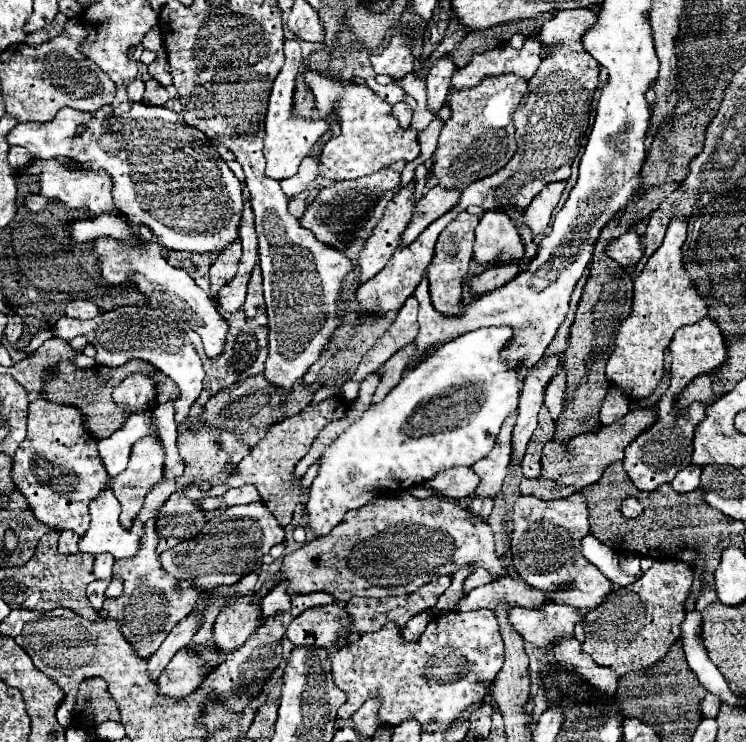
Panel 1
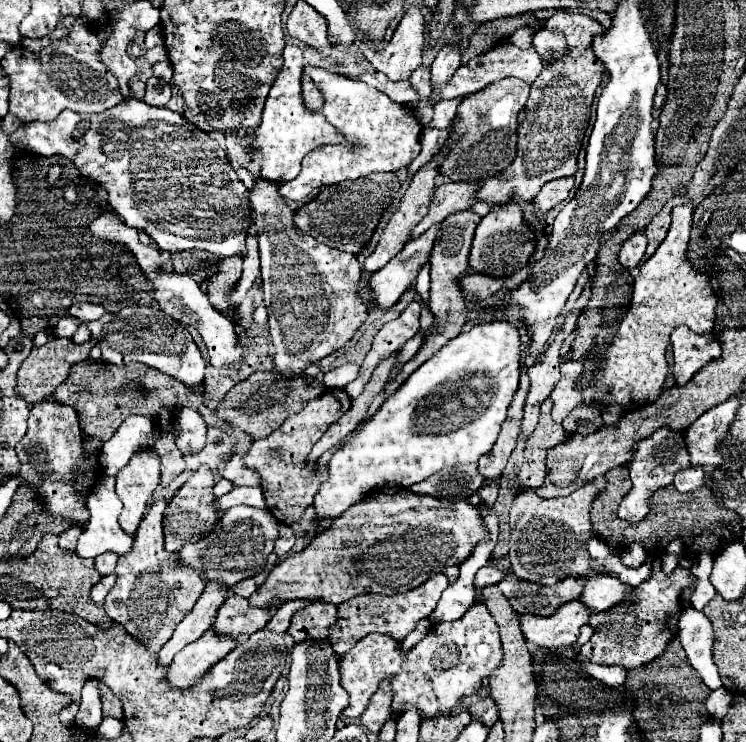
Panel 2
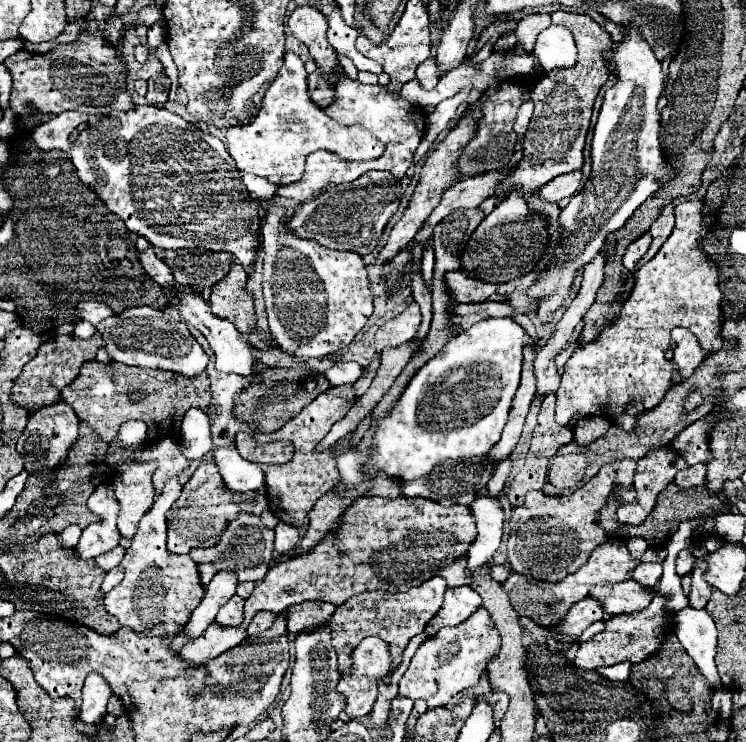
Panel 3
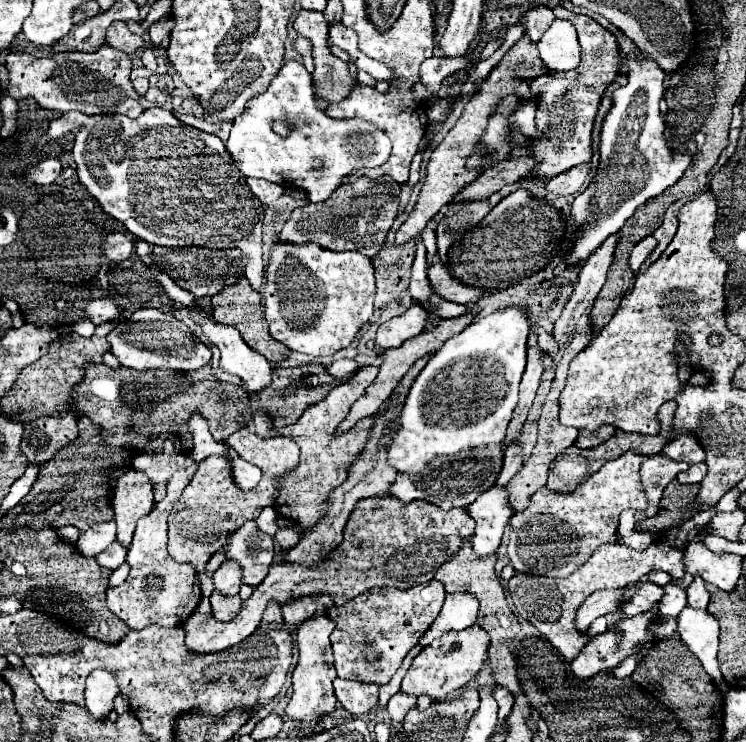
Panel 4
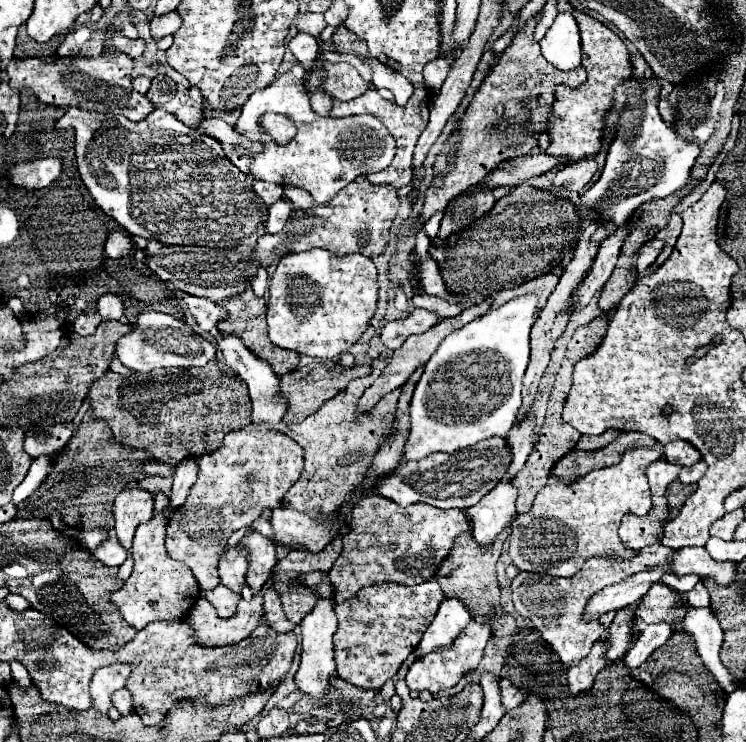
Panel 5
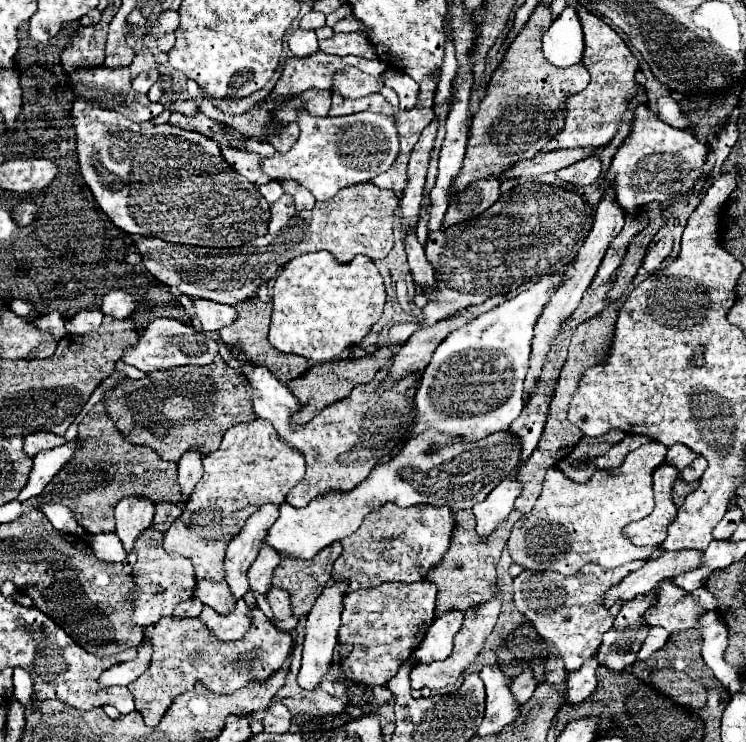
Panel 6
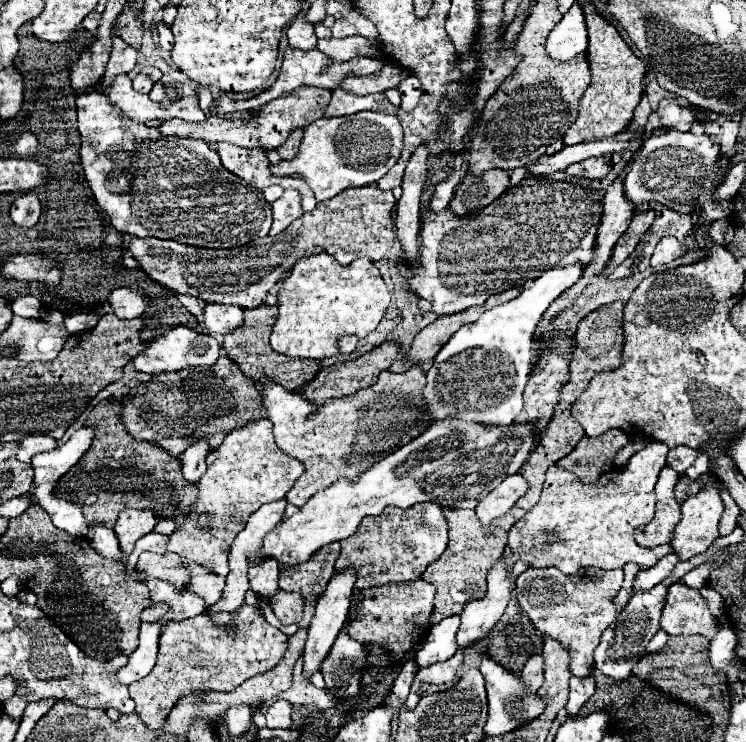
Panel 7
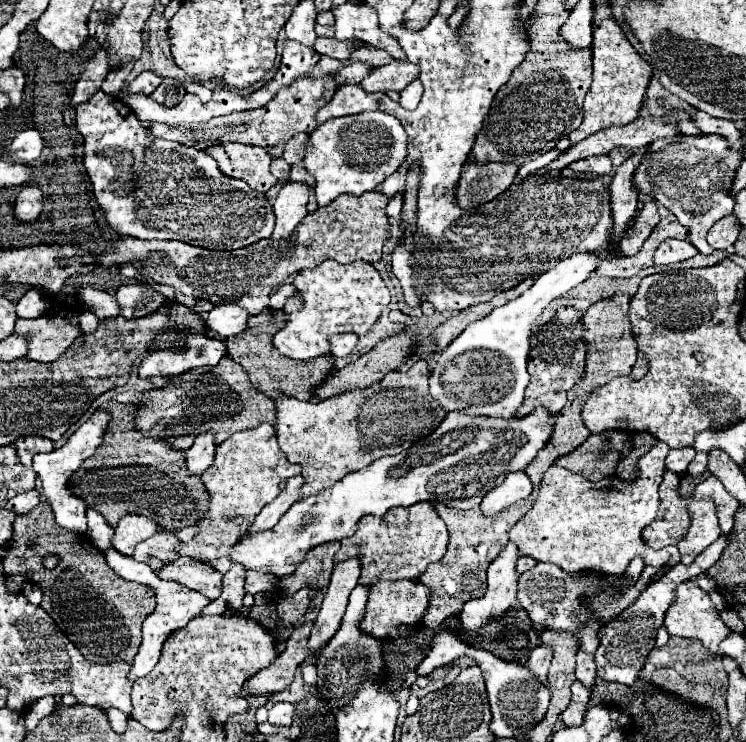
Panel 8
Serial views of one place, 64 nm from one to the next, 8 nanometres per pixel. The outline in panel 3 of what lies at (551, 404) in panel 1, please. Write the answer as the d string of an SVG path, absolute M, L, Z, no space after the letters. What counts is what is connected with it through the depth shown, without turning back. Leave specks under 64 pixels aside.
M688 200L676 206L676 224L668 240L662 244L658 254L646 262L636 274L634 274L634 288L630 298L626 300L622 314L616 318L616 322L610 328L604 328L596 342L586 344L578 348L572 358L564 366L560 388L556 390L556 422L568 424L572 416L604 416L616 424L620 424L624 430L634 428L634 416L654 408L670 390L670 378L672 378L672 364L666 358L666 350L670 346L670 332L676 326L684 326L690 332L696 334L700 344L712 352L720 350L722 346L728 346L722 340L720 326L722 326L722 292L718 288L718 274L716 266L708 262L708 258L698 250L698 238L708 232L708 228L702 224L704 204L702 200Z

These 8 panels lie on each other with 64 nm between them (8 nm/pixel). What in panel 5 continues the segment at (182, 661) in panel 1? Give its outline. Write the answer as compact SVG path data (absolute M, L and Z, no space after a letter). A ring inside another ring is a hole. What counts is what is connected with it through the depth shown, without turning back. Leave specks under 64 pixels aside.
M368 494L352 510L350 530L344 534L344 548L330 572L300 574L298 584L316 588L326 578L334 588L336 604L352 598L358 590L370 584L396 582L402 586L414 586L436 574L436 568L446 560L454 540L462 532L472 532L472 522L464 510L440 510L428 504L412 504L402 508L394 500ZM272 578L264 584L260 592L254 594L250 602L240 600L238 612L228 620L218 618L216 610L212 608L212 604L208 604L208 600L204 600L204 596L198 598L192 612L186 616L188 624L192 624L192 630L196 632L196 642L208 648L218 648L218 646L236 644L246 636L250 636L250 632L262 620L262 598L268 588L274 588Z

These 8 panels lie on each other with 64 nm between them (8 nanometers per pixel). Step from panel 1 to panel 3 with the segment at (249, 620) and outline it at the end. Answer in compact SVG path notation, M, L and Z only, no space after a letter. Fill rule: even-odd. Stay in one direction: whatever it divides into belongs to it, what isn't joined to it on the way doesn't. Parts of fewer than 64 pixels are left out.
M235 594L220 608L216 616L216 624L220 626L240 626L243 621L243 609L245 600ZM268 610L258 612L258 614L252 618L252 626L248 626L248 628L246 628L248 636L254 636L254 634L262 632L264 628L268 628L268 626L272 624L272 620L274 620L274 618L276 618L276 614L274 614L274 612L268 612Z

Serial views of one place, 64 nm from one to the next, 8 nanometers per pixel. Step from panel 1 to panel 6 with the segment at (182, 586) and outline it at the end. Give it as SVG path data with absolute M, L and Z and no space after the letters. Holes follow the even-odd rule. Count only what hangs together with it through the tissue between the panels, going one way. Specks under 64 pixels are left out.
M188 450L180 462L178 462L178 486L180 486L180 504L184 498L190 496L190 492L194 490L196 482L202 478L204 470L202 470L202 456L194 450ZM146 528L134 544L134 550L138 554L138 560L132 570L132 580L134 580L134 590L128 594L128 600L132 602L132 622L146 628L148 624L158 622L164 616L174 614L174 606L190 600L194 596L194 586L196 586L196 576L192 564L182 558L182 556L170 556L162 548L162 530L156 528ZM156 588L162 588L156 592Z

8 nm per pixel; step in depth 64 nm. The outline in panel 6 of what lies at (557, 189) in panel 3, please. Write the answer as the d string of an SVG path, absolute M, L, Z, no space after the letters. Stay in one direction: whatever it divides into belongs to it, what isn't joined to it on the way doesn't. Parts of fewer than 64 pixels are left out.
M588 156L584 160L578 160L566 168L562 168L558 174L558 178L564 182L564 184L570 184L574 188L580 188L580 186L588 186L588 184L594 184L600 176L600 160L596 156Z

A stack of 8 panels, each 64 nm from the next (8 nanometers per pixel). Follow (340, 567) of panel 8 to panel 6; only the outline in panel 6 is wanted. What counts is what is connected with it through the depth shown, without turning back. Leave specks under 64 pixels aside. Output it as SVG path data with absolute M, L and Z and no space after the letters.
M330 580L324 588L324 592L318 596L314 608L306 616L306 634L304 634L304 654L302 654L302 668L298 672L298 684L306 690L314 690L320 686L320 680L330 672L332 656L338 646L336 636L340 628L340 612L342 612L342 598L348 584Z

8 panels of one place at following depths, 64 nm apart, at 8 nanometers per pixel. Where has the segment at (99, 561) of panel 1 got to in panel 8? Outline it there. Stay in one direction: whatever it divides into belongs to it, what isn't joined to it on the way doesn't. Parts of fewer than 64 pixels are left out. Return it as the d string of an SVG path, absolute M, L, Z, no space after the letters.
M88 508L88 538L92 540L92 544L96 544L96 548L100 552L106 552L112 548L112 536L114 536L114 528L106 524L106 520L102 518L102 514L98 514L96 510Z

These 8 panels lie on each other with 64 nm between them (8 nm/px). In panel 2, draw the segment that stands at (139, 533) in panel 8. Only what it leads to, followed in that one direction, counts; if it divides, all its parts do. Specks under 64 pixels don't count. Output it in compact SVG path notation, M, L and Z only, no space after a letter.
M142 448L116 474L116 494L124 502L120 526L126 534L134 534L146 512L152 492L160 486L160 456L152 448Z

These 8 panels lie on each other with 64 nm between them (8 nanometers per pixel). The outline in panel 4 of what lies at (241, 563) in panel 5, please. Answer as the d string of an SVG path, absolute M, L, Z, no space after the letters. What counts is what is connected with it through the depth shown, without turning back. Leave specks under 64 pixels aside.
M222 562L222 566L214 574L214 590L222 592L224 596L234 596L240 590L242 572L236 562Z

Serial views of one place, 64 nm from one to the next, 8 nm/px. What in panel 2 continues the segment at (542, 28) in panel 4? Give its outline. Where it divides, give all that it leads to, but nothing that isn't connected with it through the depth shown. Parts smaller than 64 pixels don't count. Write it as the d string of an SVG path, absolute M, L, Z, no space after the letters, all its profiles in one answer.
M520 28L510 37L510 41L517 47L529 47L532 44L534 32L530 28Z

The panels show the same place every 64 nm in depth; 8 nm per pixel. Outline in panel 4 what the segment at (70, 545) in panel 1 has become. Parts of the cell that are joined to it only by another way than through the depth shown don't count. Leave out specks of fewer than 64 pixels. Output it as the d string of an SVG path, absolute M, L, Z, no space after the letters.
M64 526L64 528L58 528L56 534L58 534L64 542L68 542L68 544L76 544L76 540L80 538L80 530L78 530L76 526Z

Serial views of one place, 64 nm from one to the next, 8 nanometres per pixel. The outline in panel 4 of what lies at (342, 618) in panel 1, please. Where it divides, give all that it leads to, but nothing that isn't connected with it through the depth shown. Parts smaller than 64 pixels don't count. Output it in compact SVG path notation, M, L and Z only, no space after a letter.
M318 594L318 596L304 596L294 600L292 604L282 606L282 616L284 616L284 624L290 630L296 630L300 624L304 624L304 620L310 620L310 616L314 616L320 608L330 608L334 606L330 598Z

